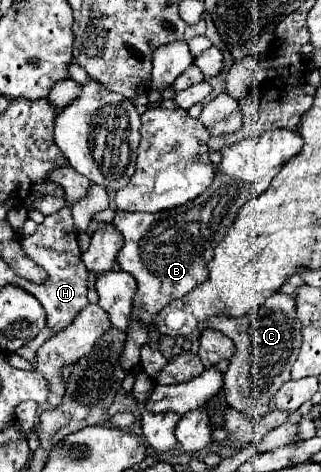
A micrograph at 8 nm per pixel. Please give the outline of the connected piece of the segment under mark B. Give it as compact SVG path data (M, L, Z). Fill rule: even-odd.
M288 129L272 131L258 139L244 139L222 151L214 183L196 199L158 213L116 211L112 223L124 239L118 263L120 269L130 273L138 283L138 291L134 295L134 315L146 323L150 345L156 345L158 339L158 333L152 327L152 319L158 311L162 311L168 303L182 299L198 283L206 281L206 263L212 257L212 249L224 239L226 229L234 223L240 207L262 195L284 163L300 149L300 135Z

